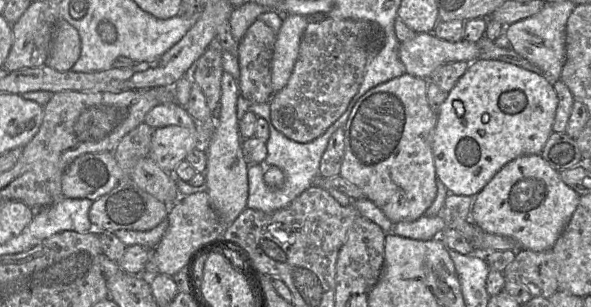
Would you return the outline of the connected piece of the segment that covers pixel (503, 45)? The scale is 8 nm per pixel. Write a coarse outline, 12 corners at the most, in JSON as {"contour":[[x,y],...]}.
{"contour":[[505,32],[495,43],[484,36],[476,44],[479,59],[499,60],[541,73],[510,47]]}

